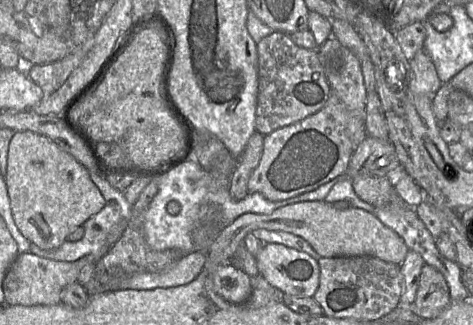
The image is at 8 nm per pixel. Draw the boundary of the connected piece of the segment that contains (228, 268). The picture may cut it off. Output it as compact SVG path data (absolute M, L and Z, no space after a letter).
M234 263L218 266L213 273L212 282L214 291L230 303L244 304L251 295L249 275Z

